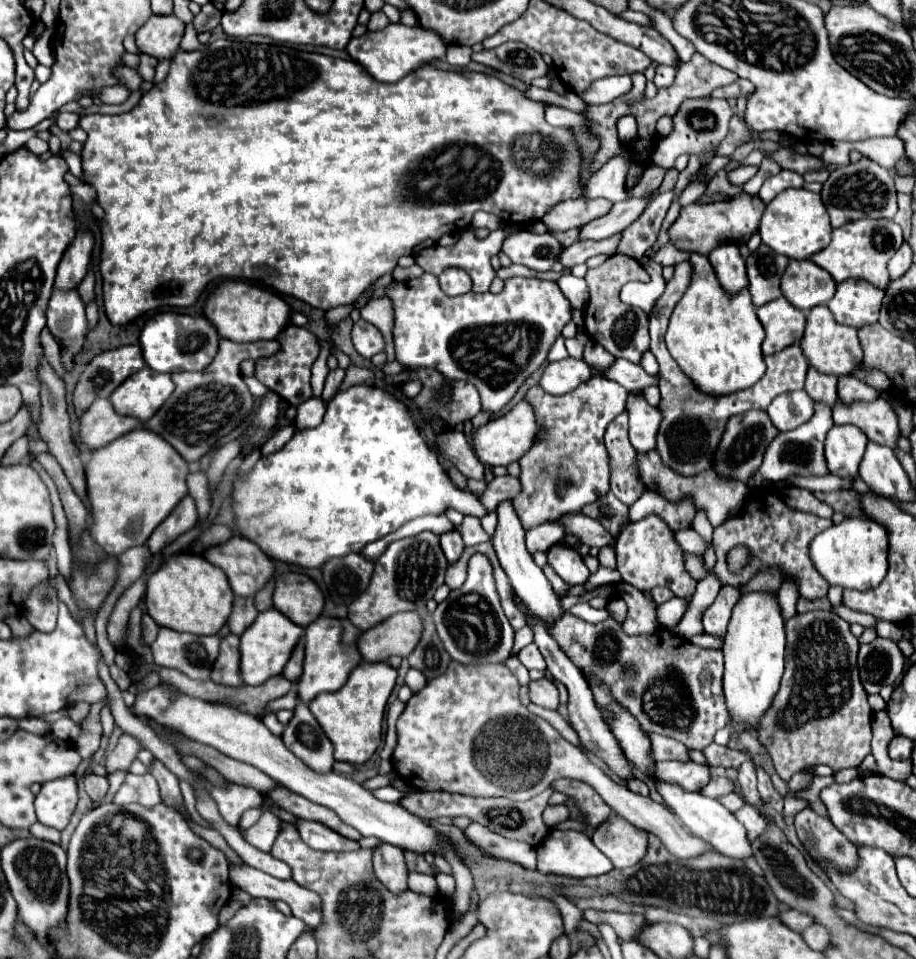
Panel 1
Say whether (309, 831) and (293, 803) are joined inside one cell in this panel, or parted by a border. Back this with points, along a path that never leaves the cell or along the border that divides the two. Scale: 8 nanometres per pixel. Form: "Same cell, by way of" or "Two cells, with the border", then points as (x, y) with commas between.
Two cells, with the border (299, 819), (321, 822), (334, 830), (334, 832), (358, 841)

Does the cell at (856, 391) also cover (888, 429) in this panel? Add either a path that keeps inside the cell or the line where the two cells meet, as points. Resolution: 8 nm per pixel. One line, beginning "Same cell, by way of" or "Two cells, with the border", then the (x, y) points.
Two cells, with the border (839, 402), (845, 404), (847, 407), (850, 407), (852, 404), (855, 403), (874, 403), (876, 400), (879, 400), (881, 397), (885, 396)

